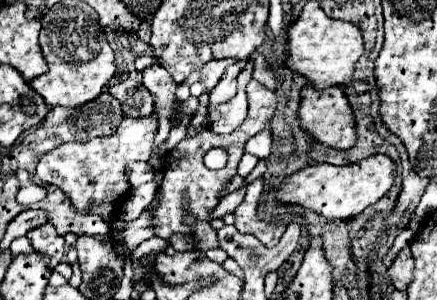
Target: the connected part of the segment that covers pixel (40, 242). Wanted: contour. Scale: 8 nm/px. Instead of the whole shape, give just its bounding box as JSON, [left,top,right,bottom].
[27,222,65,268]

